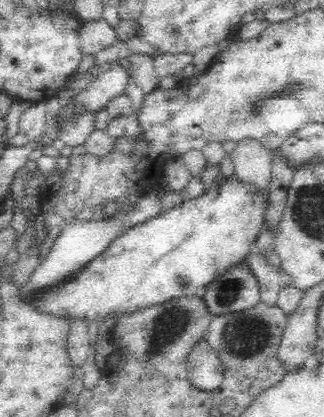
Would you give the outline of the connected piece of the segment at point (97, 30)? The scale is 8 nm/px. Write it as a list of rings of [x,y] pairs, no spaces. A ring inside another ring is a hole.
[[[101,16],[97,20],[84,21],[80,28],[79,40],[84,55],[95,54],[117,40],[117,31]]]

